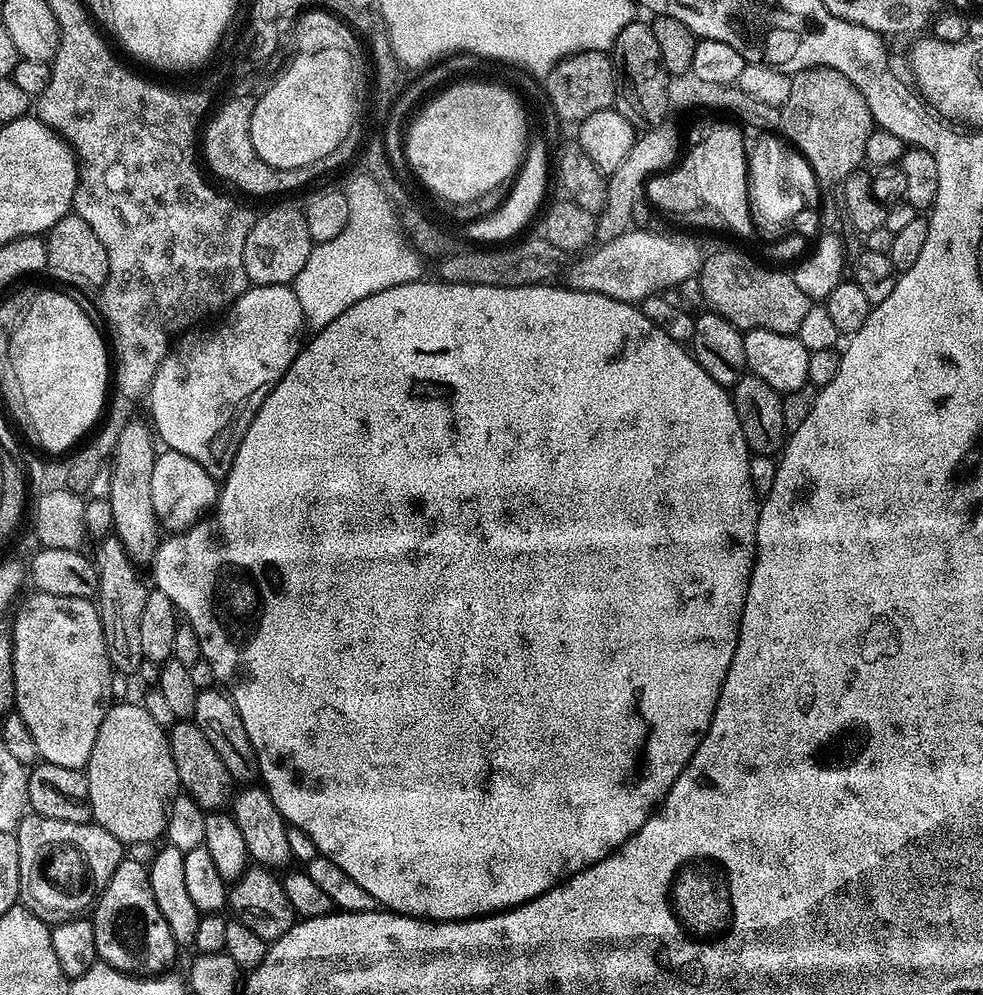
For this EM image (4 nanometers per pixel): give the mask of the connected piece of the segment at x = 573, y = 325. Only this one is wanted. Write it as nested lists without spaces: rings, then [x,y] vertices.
[[[421,278],[370,294],[370,298],[354,302],[346,314],[338,314],[330,326],[319,329],[313,335],[316,337],[301,347],[290,370],[286,370],[274,390],[270,390],[266,402],[262,402],[258,414],[254,414],[238,446],[238,454],[219,485],[214,511],[184,532],[161,539],[150,568],[156,579],[155,591],[166,594],[166,598],[174,602],[177,613],[192,627],[194,634],[198,634],[203,663],[212,667],[221,685],[228,684],[227,691],[256,751],[259,779],[289,825],[304,831],[313,840],[319,855],[330,858],[334,866],[346,870],[346,874],[350,874],[350,878],[354,878],[354,882],[358,882],[358,886],[362,886],[362,890],[366,890],[381,909],[401,916],[443,922],[475,920],[527,904],[575,872],[590,868],[609,856],[656,811],[710,730],[720,691],[738,646],[744,599],[756,561],[760,504],[750,482],[748,443],[742,434],[729,389],[714,382],[714,378],[710,378],[710,374],[706,374],[693,358],[691,351],[674,342],[670,334],[662,334],[662,330],[658,330],[658,326],[654,326],[654,322],[650,322],[635,303],[615,300],[598,292],[580,292],[571,286],[556,288],[560,286],[552,282],[521,288],[435,283]]]

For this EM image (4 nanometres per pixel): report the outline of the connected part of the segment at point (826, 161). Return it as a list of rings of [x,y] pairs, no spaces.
[[[807,68],[792,76],[790,98],[786,98],[780,128],[788,135],[787,143],[797,148],[799,155],[810,165],[815,179],[849,176],[865,163],[864,147],[866,138],[874,131],[870,106],[866,106],[866,98],[849,82],[843,74],[833,68]]]

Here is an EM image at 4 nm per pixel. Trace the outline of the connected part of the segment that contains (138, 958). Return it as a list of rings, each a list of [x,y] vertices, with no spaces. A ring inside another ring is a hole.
[[[127,858],[120,861],[118,870],[114,870],[114,878],[110,878],[100,893],[90,919],[94,926],[97,957],[129,976],[153,977],[163,973],[178,951],[176,939],[170,934],[170,926],[166,926],[166,918],[162,918],[158,902],[154,902],[148,865],[142,862]]]

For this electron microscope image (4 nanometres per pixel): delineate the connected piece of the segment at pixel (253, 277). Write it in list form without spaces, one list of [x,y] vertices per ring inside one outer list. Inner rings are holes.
[[[272,208],[255,217],[250,234],[246,234],[244,265],[249,281],[257,284],[286,284],[293,280],[306,266],[314,245],[310,230],[306,230],[306,218],[303,211],[297,208]]]

